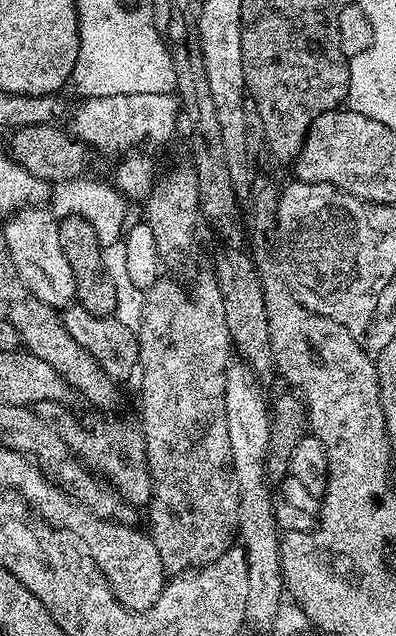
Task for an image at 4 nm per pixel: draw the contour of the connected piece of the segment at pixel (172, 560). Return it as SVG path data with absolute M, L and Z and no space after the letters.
M163 277L156 281L145 292L144 317L141 325L138 326L138 365L140 376L142 375L142 434L143 445L146 453L147 465L150 473L152 495L146 513L150 515L150 528L148 533L156 545L160 555L161 563L164 565L167 574L182 574L186 571L198 570L216 562L230 546L235 544L238 535L239 523L239 491L233 469L232 449L230 449L230 436L226 420L226 374L227 368L231 366L232 344L228 333L228 321L224 317L224 301L220 297L218 284L213 281L202 283L194 291L194 296L189 299L186 291L178 283L173 283L169 277Z

